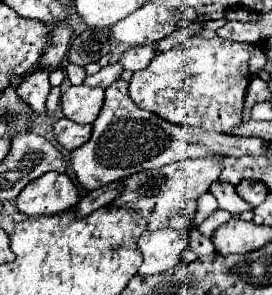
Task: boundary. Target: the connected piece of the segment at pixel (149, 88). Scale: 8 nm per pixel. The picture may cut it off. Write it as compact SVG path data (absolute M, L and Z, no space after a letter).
M189 38L169 52L157 54L145 70L133 74L129 84L131 100L139 108L175 124L231 132L241 124L245 92L249 86L251 50L251 44L237 44L223 38Z

